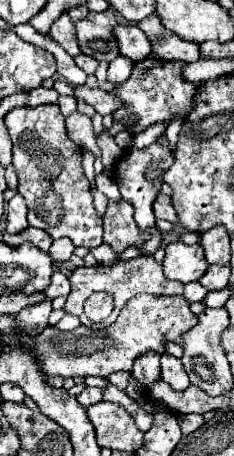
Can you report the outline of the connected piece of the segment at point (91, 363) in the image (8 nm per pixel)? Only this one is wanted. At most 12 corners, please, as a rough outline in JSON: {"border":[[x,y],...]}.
{"border":[[137,295],[107,329],[23,339],[53,377],[131,374],[197,325],[183,297]]}

